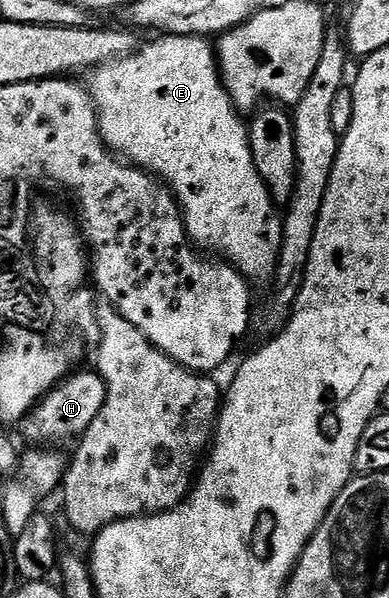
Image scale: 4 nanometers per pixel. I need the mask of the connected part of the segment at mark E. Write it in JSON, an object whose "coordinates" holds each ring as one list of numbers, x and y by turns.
{"coordinates":[[166,34,153,38,156,39,146,43,145,46,143,43,135,54,95,67,87,75,89,78,88,82,86,81,86,86,96,103,96,119,100,122,100,135,104,138,104,144,109,150,127,159,129,163,139,166,141,170,146,170,149,174,155,174,171,190,172,197,180,203,180,212,184,215,184,227,188,229,189,239,201,251,211,252,213,255,231,262,249,280,271,279,276,273,276,261,280,255,280,245,282,244,282,232,284,231,282,218,278,213,277,203,272,201,262,176,258,176,258,172,254,168,254,156,250,152,248,127,245,119,240,119,241,111,233,104,232,98,226,92,224,82,220,78,217,51,214,49,213,43,211,46,211,41,208,38,195,38,193,34,190,36]]}

